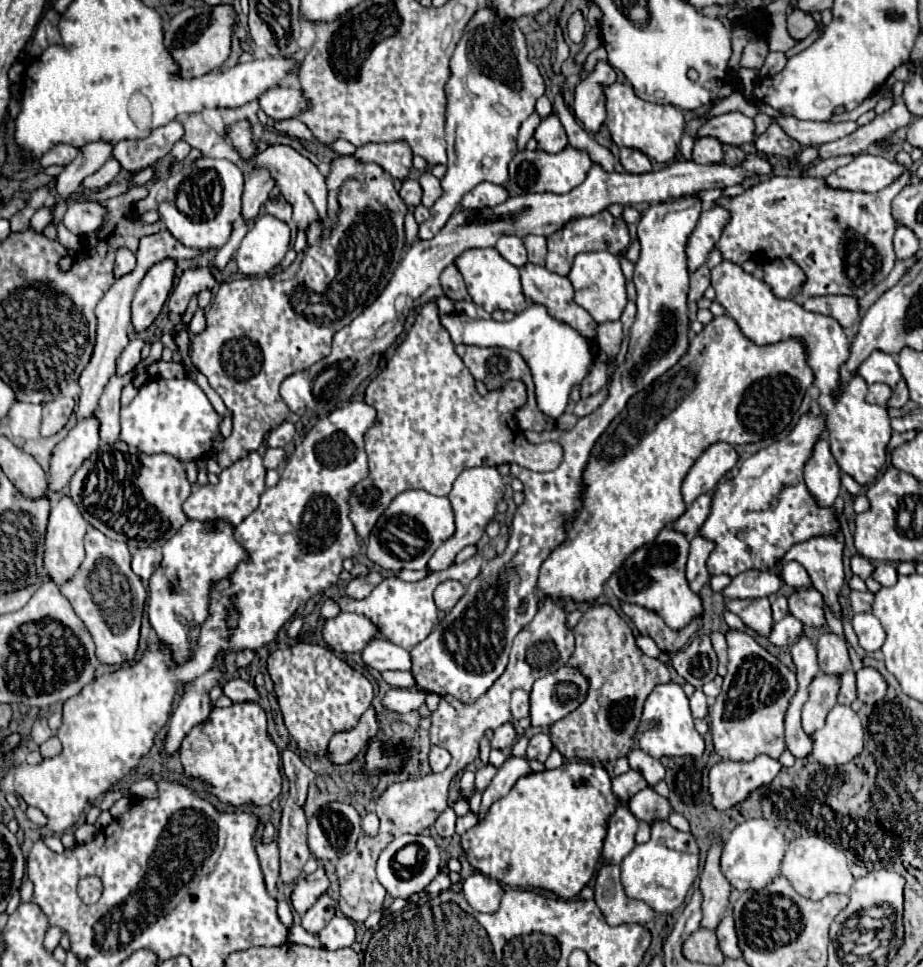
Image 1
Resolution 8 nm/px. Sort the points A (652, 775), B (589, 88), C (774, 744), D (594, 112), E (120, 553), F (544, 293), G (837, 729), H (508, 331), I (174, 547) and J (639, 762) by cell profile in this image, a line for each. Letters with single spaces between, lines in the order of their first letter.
A J
B D
C
E
F
G
H
I

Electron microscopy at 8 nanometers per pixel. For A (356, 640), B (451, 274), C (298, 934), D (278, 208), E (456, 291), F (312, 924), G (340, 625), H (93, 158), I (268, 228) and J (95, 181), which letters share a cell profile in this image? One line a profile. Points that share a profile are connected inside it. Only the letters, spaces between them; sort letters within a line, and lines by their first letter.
A G
B E
C
D
F
H
I
J

